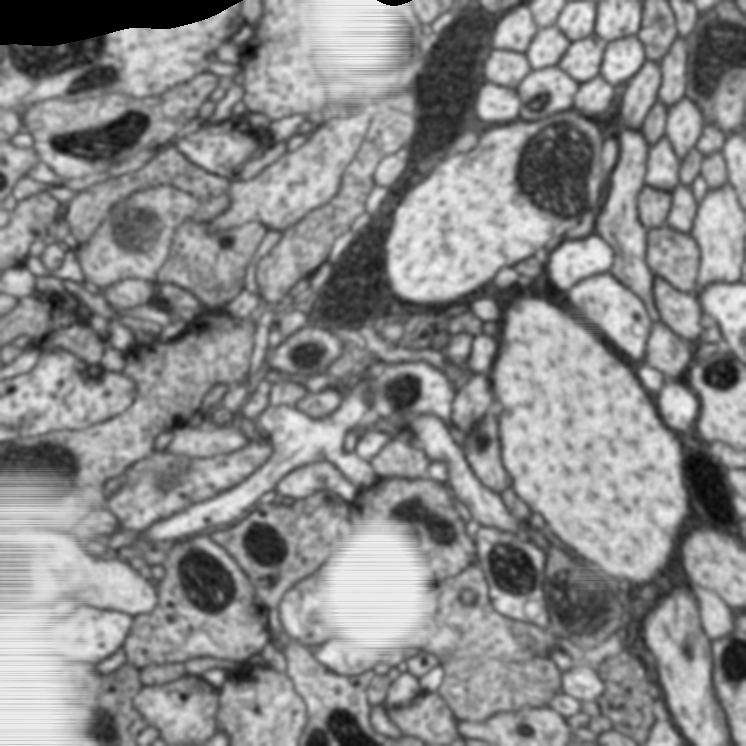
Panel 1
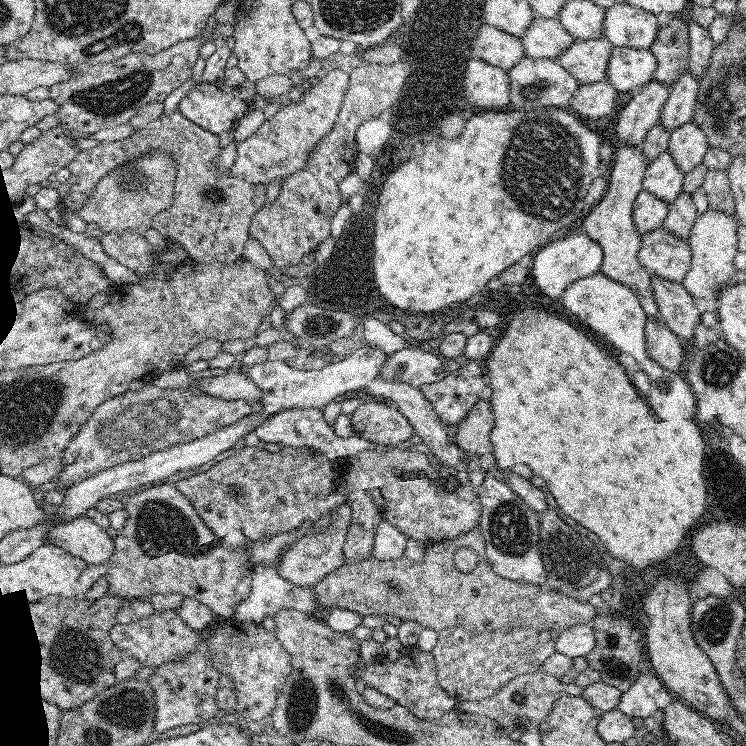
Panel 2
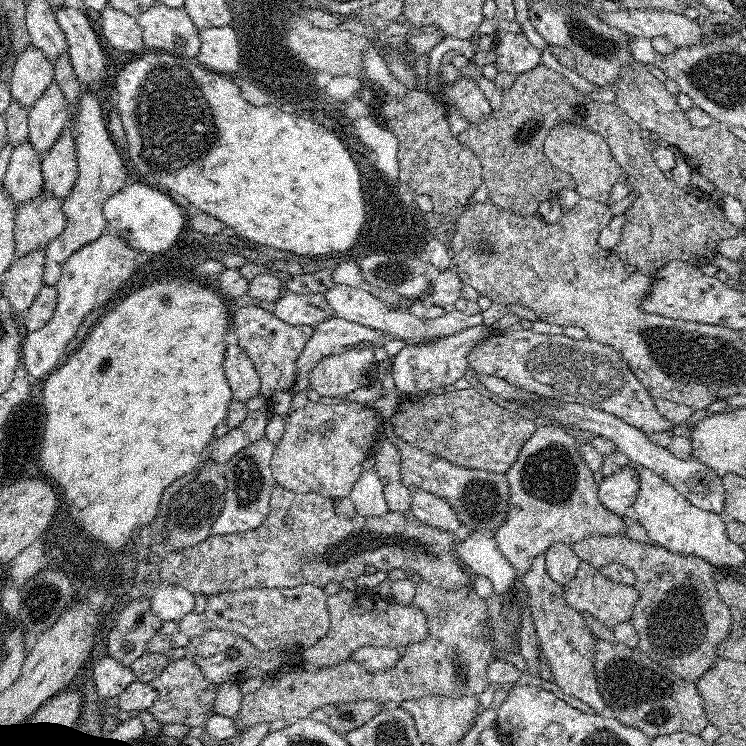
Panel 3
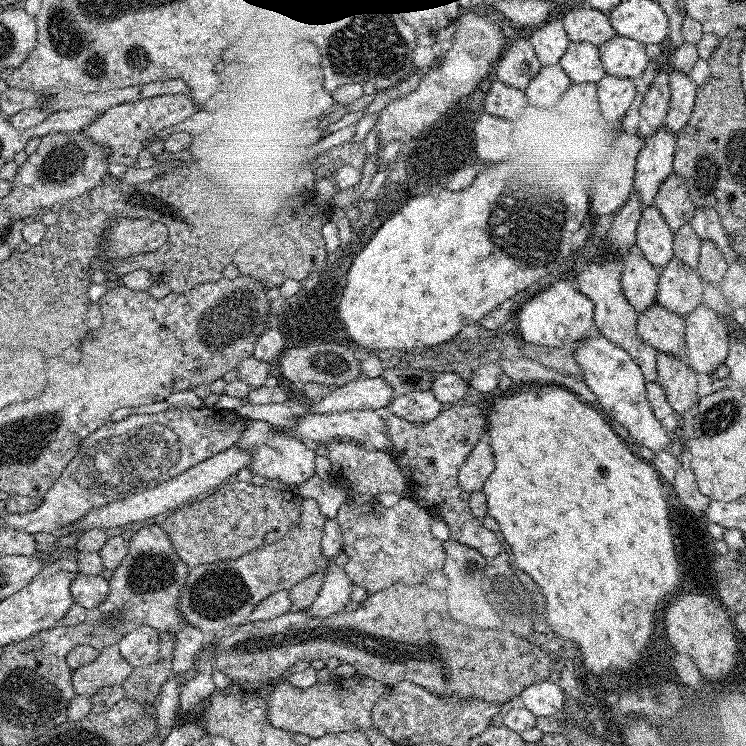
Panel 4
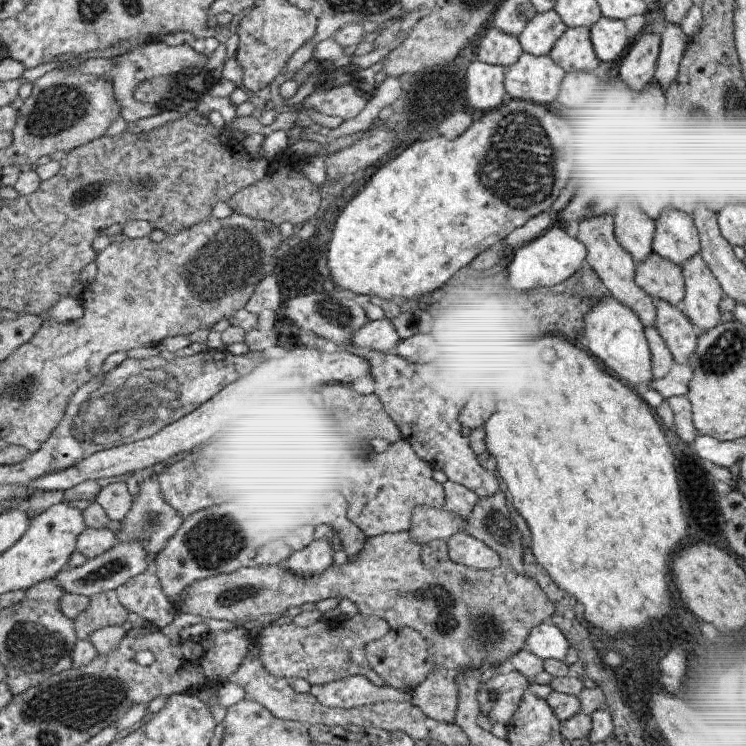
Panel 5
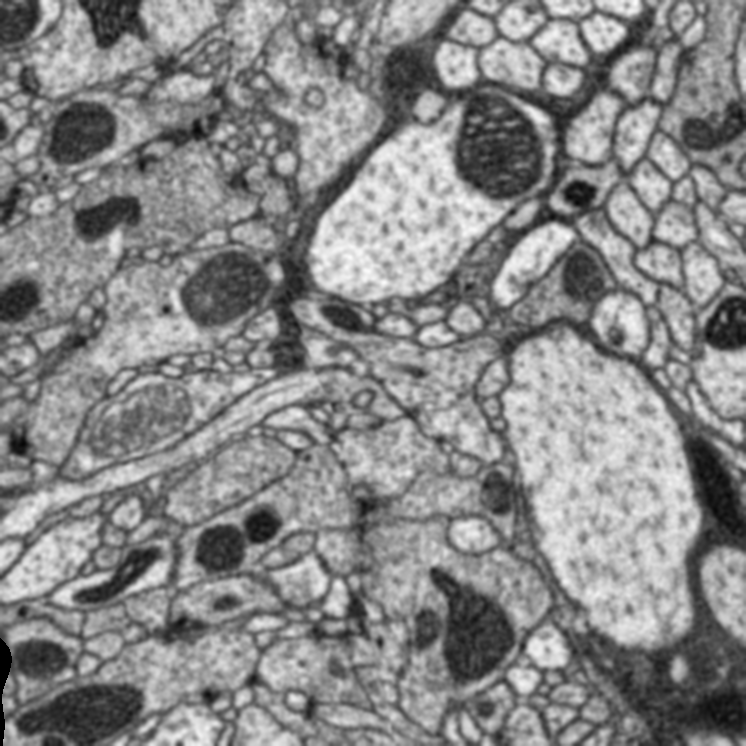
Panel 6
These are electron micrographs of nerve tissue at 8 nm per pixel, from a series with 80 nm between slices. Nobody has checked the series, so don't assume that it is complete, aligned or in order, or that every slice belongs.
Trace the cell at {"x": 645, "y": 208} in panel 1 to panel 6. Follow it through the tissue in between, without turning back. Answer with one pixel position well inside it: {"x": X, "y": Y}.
{"x": 628, "y": 216}

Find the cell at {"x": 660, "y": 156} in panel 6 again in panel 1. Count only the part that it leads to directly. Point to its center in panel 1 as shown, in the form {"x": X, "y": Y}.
{"x": 683, "y": 125}

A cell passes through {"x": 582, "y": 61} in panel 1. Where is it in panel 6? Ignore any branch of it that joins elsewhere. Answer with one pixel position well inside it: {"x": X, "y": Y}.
{"x": 559, "y": 43}

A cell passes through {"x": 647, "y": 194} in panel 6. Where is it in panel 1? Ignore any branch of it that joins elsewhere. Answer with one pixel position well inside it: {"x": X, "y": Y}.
{"x": 663, "y": 169}

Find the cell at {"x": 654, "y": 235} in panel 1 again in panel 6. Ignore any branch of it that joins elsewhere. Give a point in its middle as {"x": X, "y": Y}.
{"x": 660, "y": 263}

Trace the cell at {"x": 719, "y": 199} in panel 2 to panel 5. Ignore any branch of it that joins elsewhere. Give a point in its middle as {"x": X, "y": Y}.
{"x": 736, "y": 283}

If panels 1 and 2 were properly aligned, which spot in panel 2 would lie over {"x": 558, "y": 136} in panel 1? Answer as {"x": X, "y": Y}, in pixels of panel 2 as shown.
{"x": 551, "y": 129}

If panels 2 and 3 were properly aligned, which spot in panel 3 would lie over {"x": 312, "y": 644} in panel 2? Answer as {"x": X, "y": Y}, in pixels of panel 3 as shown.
{"x": 445, "y": 600}

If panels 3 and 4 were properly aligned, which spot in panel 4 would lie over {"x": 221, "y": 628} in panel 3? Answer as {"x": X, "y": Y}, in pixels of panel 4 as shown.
{"x": 489, "y": 724}

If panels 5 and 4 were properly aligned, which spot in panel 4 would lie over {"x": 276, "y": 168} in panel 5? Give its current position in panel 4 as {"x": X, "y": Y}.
{"x": 284, "y": 222}

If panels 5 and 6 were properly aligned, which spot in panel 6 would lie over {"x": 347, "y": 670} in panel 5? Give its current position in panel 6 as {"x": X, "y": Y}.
{"x": 344, "y": 693}

